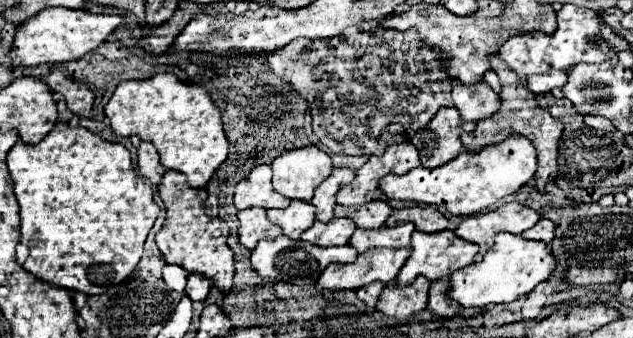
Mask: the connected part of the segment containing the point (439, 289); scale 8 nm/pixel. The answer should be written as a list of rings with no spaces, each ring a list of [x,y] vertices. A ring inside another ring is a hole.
[[[447,280],[431,284],[429,310],[433,312],[435,318],[455,318],[459,314],[459,310],[461,310],[461,306],[457,302],[447,300],[447,288],[449,288]]]

